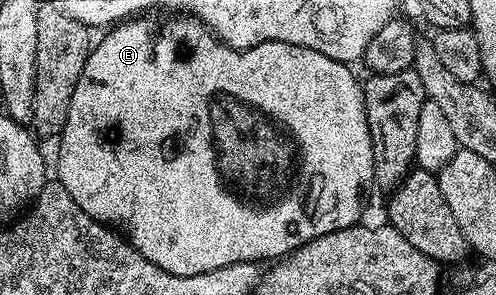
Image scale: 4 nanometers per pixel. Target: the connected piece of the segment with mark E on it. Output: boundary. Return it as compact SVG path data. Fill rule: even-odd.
M132 17L106 32L103 40L94 44L91 56L85 61L81 81L73 89L69 113L59 143L59 175L57 182L65 185L69 197L81 205L89 217L116 232L122 233L153 265L174 275L204 275L234 263L259 263L263 259L279 261L298 251L309 241L325 233L356 226L363 215L363 194L375 182L373 173L373 141L369 121L365 117L363 85L348 64L333 61L317 49L305 49L288 43L262 43L247 51L234 51L222 43L197 18L182 17L167 23L156 37L146 18Z

